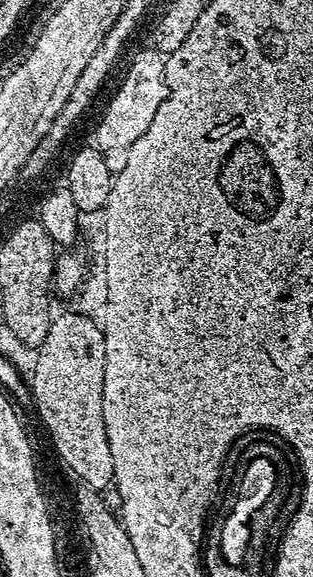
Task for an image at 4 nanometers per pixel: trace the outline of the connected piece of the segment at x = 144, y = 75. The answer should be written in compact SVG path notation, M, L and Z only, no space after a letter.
M146 47L141 49L133 57L121 86L113 93L105 114L97 121L97 130L93 133L92 148L103 155L107 162L107 171L118 173L127 167L127 159L131 152L131 146L147 131L151 119L155 119L155 111L165 101L165 57L158 49Z

